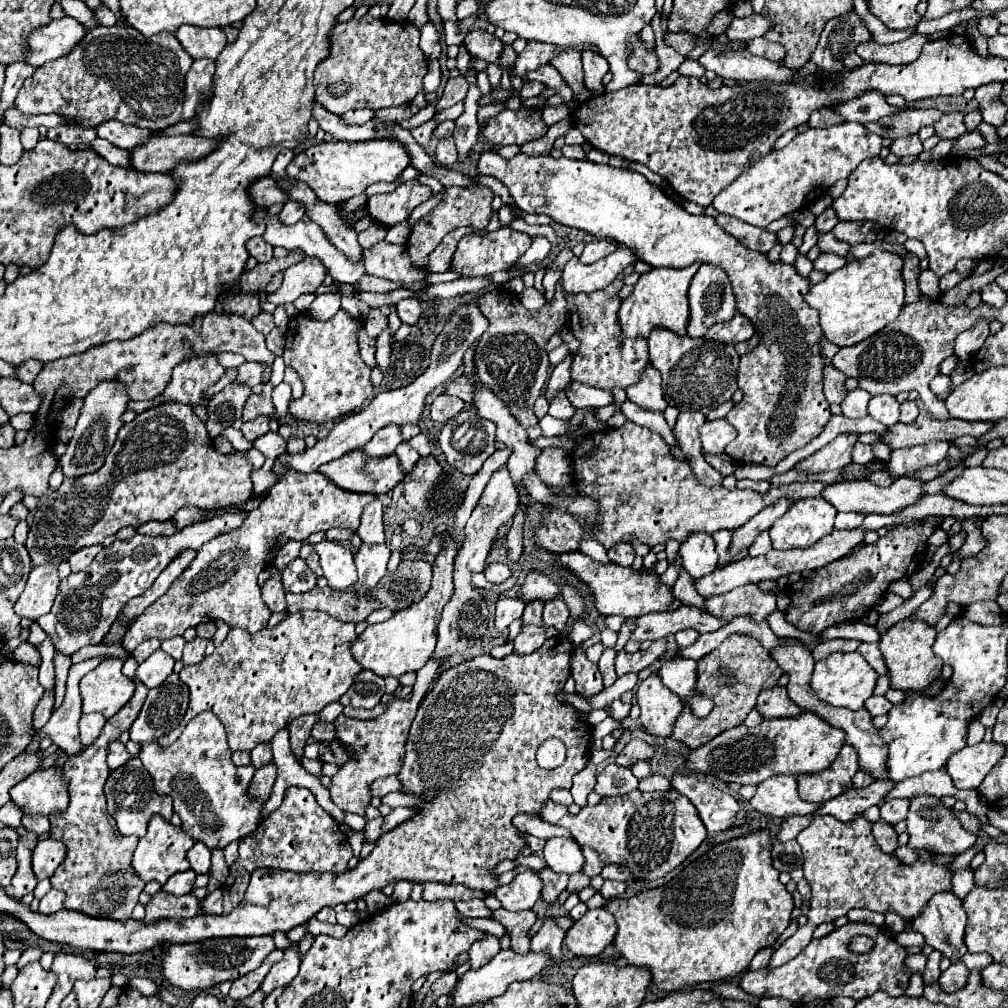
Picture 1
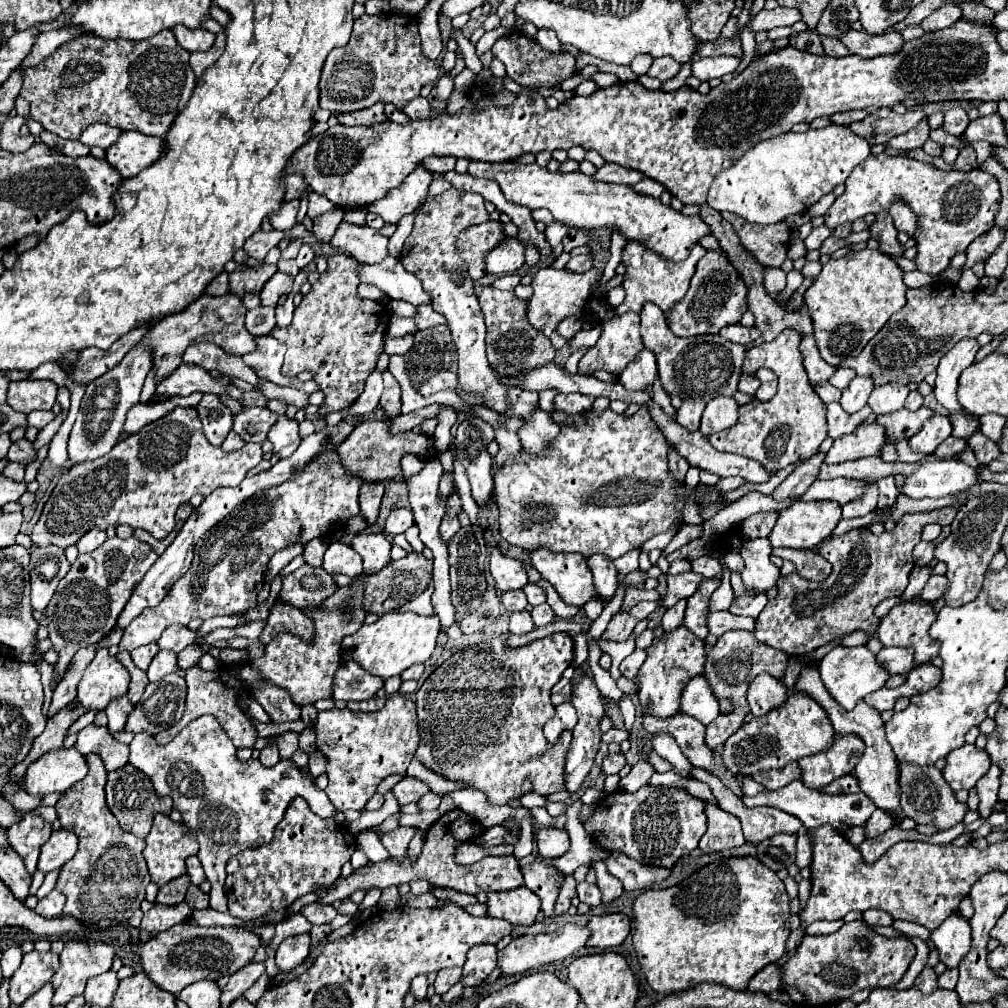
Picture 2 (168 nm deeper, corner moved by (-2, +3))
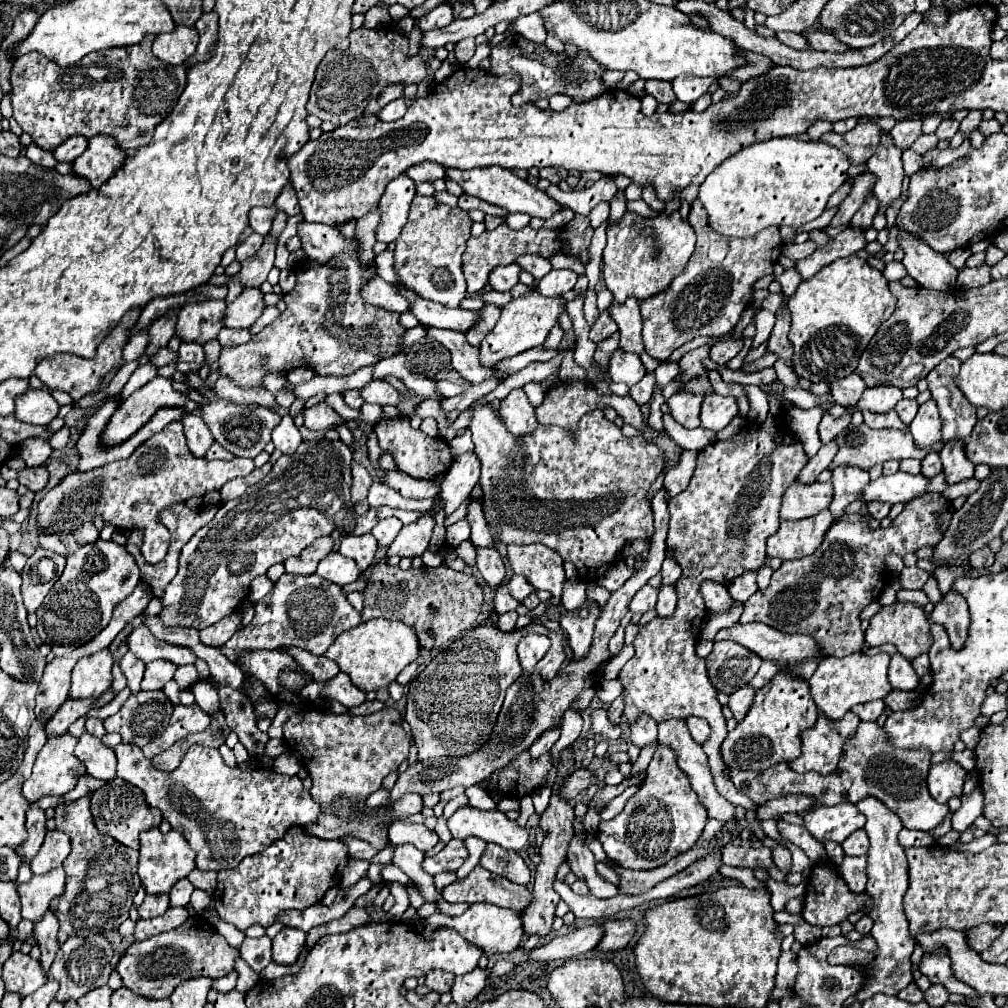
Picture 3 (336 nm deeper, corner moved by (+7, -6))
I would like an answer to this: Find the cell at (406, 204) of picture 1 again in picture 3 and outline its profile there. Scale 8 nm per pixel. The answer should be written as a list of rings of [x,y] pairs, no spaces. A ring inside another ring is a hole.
[[[398,175],[390,185],[386,187],[386,193],[378,205],[380,211],[380,225],[376,231],[376,239],[382,243],[396,241],[402,233],[402,227],[406,225],[410,203],[416,195],[416,183],[406,175]]]

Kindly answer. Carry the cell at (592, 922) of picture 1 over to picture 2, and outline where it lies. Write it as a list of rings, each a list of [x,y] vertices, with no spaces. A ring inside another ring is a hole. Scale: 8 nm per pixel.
[[[625,914],[593,916],[587,928],[591,930],[591,940],[587,942],[587,946],[605,950],[619,946],[627,938],[627,934],[631,932],[631,920]]]

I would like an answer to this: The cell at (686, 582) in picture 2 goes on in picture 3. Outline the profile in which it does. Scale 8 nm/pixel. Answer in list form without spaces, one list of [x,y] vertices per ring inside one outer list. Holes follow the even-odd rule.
[[[646,583],[646,585],[634,595],[634,599],[630,601],[630,611],[642,615],[642,613],[646,613],[646,611],[650,611],[650,609],[656,607],[656,599],[658,599],[658,589]]]

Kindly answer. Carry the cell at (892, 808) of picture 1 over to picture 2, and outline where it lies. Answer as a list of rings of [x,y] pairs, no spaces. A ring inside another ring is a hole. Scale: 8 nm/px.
[[[875,810],[871,814],[871,818],[865,822],[865,838],[877,838],[881,836],[885,830],[891,828],[895,820],[891,820],[891,816],[887,816],[887,812],[883,810]]]

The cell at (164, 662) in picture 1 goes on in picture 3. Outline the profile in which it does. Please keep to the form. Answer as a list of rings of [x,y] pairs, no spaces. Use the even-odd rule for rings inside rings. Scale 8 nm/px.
[[[154,661],[146,665],[144,679],[142,679],[142,689],[152,691],[152,689],[162,689],[172,677],[174,677],[176,665],[170,665],[168,661]]]

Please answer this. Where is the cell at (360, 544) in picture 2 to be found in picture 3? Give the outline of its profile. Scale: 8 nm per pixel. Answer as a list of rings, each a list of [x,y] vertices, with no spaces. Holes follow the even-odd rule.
[[[366,533],[366,535],[348,535],[348,537],[344,537],[340,541],[340,547],[338,547],[338,551],[344,557],[356,561],[360,571],[364,571],[374,561],[376,549],[378,549],[378,543],[374,541],[372,533]]]

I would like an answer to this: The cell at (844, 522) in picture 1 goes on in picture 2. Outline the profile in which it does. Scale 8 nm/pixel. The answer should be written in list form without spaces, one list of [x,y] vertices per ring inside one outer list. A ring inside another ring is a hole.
[[[867,480],[863,496],[859,500],[851,500],[845,506],[841,506],[843,508],[843,518],[857,518],[857,516],[869,514],[871,510],[877,508],[877,496],[879,496],[877,482],[875,480]]]

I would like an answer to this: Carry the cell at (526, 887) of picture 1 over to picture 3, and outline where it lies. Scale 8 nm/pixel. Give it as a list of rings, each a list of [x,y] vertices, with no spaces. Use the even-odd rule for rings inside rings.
[[[472,903],[464,915],[460,917],[450,917],[450,915],[442,915],[442,913],[434,913],[426,919],[428,925],[432,927],[452,927],[458,929],[458,933],[462,933],[462,937],[466,937],[466,941],[478,945],[484,949],[486,955],[494,955],[494,953],[510,953],[514,951],[524,935],[524,927],[522,927],[522,917],[518,911],[512,909],[504,909],[504,907],[494,907],[490,903]]]

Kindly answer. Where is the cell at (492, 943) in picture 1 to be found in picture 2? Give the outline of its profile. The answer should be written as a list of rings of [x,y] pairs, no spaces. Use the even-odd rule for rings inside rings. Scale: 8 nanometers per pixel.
[[[479,944],[467,954],[461,984],[479,986],[497,966],[497,948],[493,944]]]

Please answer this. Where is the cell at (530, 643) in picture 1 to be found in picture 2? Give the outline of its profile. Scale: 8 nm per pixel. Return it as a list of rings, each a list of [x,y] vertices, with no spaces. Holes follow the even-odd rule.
[[[527,610],[513,612],[511,614],[511,620],[509,620],[509,630],[511,630],[511,634],[527,634],[527,632],[535,630],[535,624],[531,620],[531,614]]]

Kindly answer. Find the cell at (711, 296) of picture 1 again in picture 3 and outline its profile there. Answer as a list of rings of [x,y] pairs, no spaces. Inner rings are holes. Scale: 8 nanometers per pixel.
[[[698,199],[692,203],[688,223],[696,231],[698,241],[696,251],[686,265],[686,273],[678,275],[666,293],[640,303],[644,319],[642,339],[646,345],[646,353],[660,361],[666,361],[674,349],[692,341],[698,335],[722,337],[730,333],[752,299],[752,285],[760,277],[774,273],[774,265],[782,251],[778,227],[764,229],[762,233],[746,239],[734,239],[716,233],[708,225],[708,213],[702,211]],[[716,255],[724,257],[718,259]]]

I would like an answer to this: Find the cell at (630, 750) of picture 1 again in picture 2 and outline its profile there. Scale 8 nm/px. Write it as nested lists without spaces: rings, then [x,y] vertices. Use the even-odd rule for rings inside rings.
[[[619,752],[619,754],[609,754],[609,756],[603,760],[603,764],[601,764],[601,772],[603,772],[605,776],[617,774],[623,766],[625,766],[625,756],[623,756],[621,752]]]

